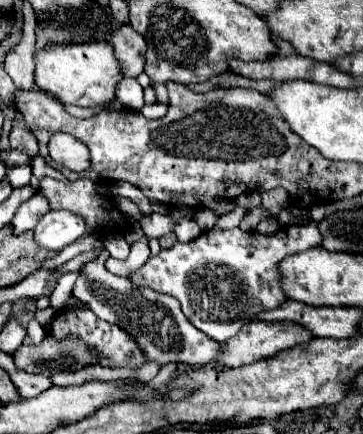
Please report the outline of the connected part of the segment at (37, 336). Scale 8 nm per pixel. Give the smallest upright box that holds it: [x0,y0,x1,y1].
[26,318,46,344]

